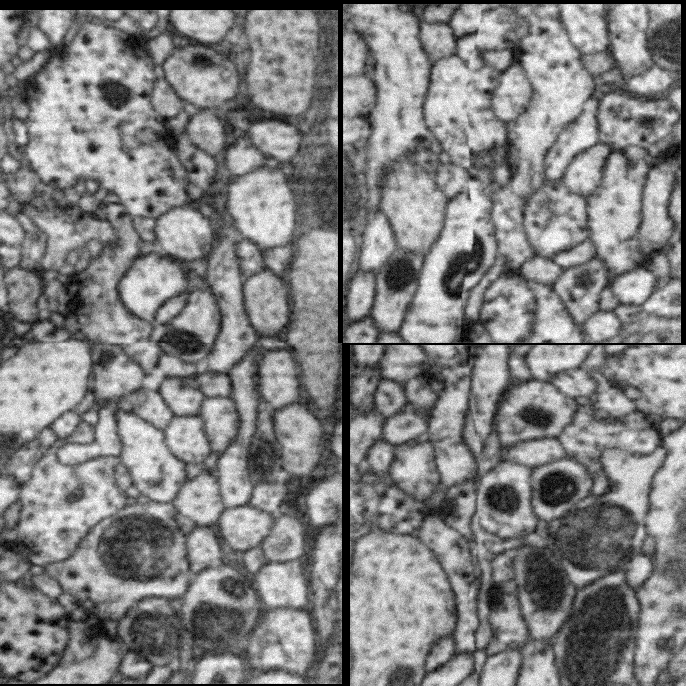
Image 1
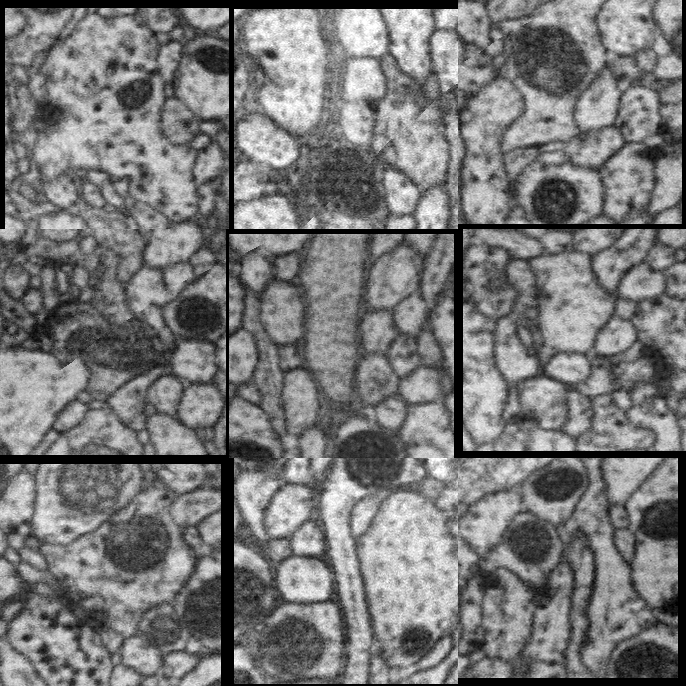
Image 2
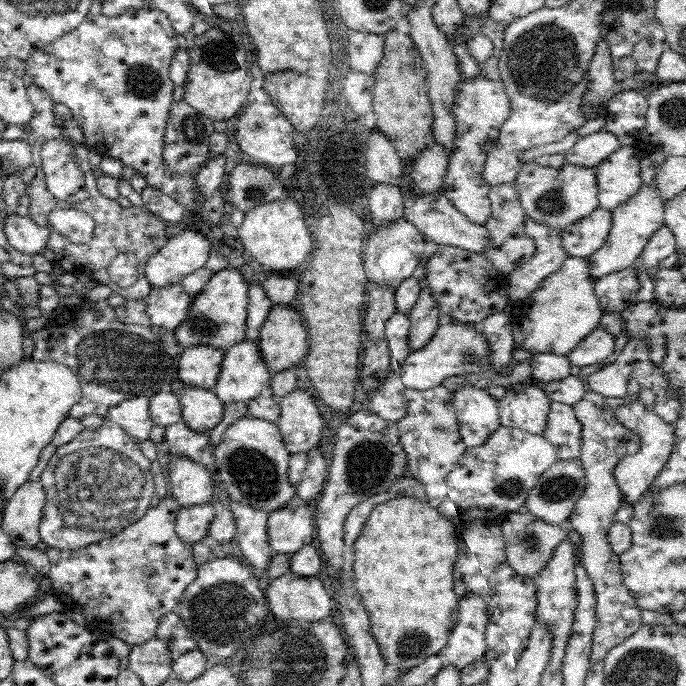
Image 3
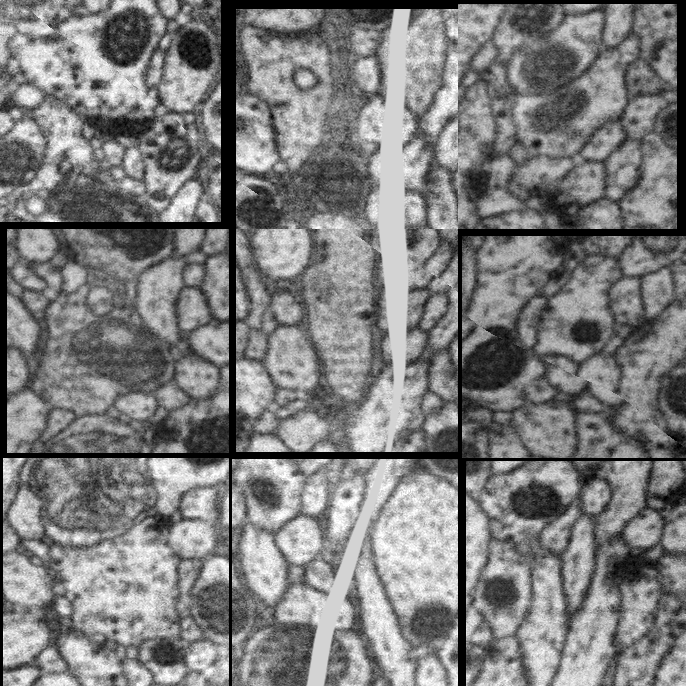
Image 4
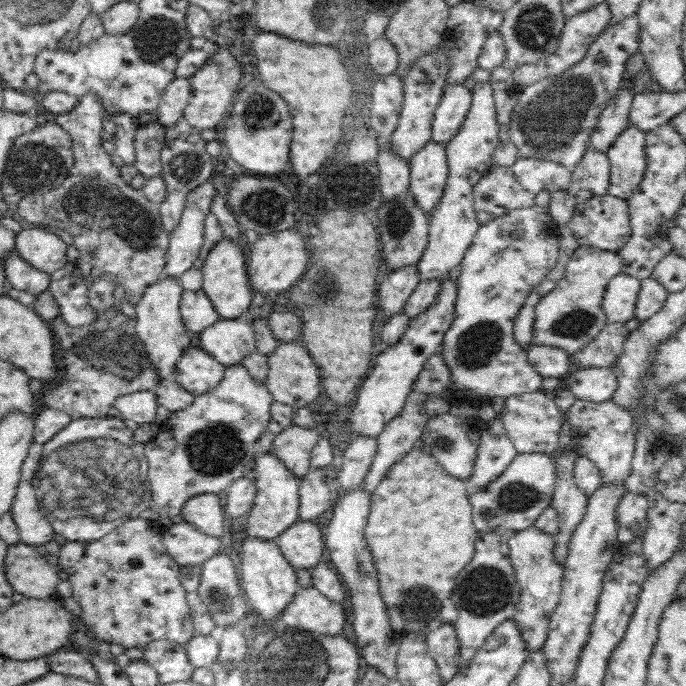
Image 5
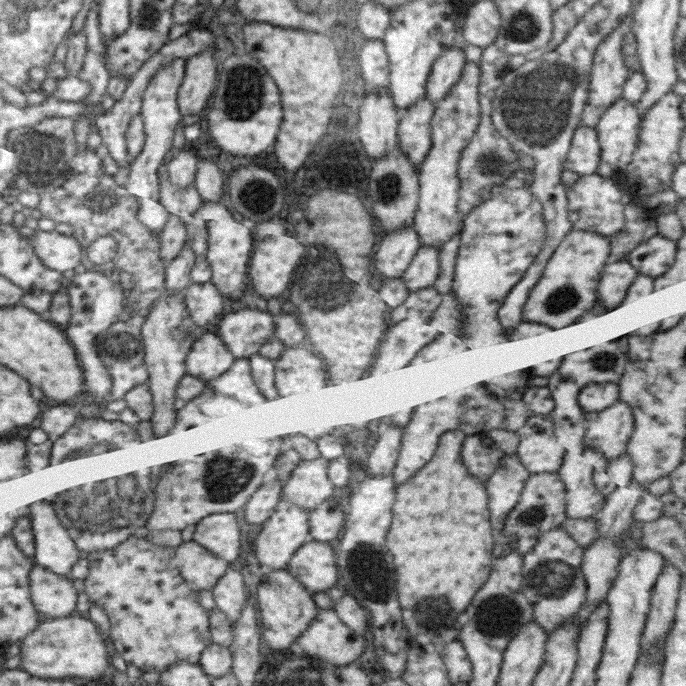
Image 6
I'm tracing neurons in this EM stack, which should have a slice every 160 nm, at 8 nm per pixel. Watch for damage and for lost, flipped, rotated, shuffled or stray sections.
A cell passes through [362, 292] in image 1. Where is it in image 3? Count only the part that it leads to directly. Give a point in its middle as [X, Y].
[385, 204]

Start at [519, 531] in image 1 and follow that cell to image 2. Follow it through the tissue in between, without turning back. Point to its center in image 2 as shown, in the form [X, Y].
[482, 525]

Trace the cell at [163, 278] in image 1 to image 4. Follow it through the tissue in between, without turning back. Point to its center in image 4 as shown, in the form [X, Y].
[193, 312]

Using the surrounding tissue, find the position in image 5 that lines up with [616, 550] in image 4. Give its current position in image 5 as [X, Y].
[597, 542]

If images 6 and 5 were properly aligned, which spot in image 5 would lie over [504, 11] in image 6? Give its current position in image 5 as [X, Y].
[516, 29]

